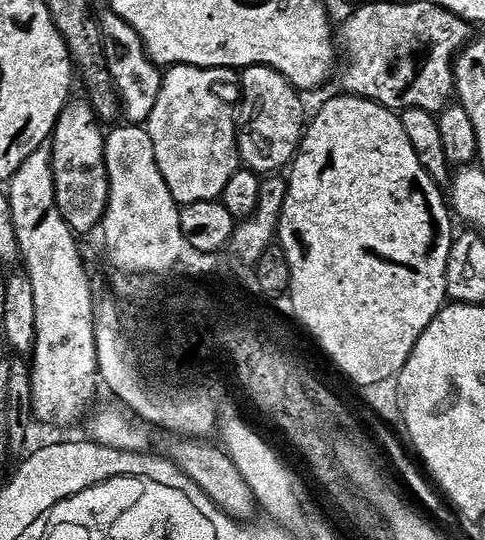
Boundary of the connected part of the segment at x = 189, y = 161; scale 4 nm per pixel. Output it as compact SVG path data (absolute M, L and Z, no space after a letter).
M174 65L164 72L158 103L151 109L147 130L155 145L159 169L179 205L220 200L227 183L239 170L239 123L235 111L228 107L213 90L218 72L204 67Z

